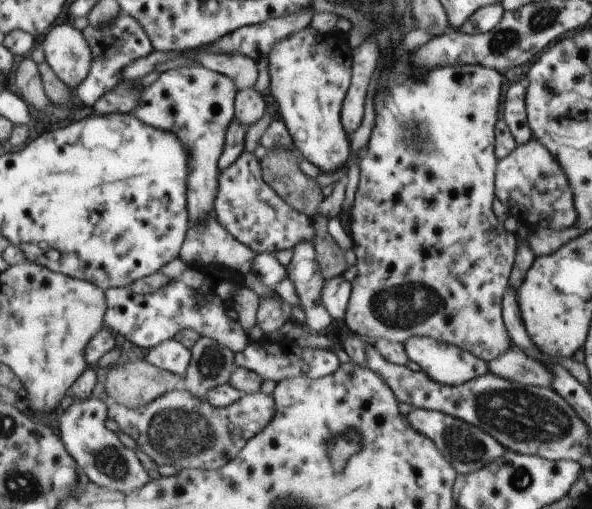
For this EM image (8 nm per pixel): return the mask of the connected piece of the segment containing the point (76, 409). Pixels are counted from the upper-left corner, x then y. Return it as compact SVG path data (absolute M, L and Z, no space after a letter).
M77 400L60 418L60 434L79 466L91 482L112 491L134 493L148 487L152 482L150 472L142 464L136 450L128 448L116 432L106 428L110 419L110 407L104 400Z

